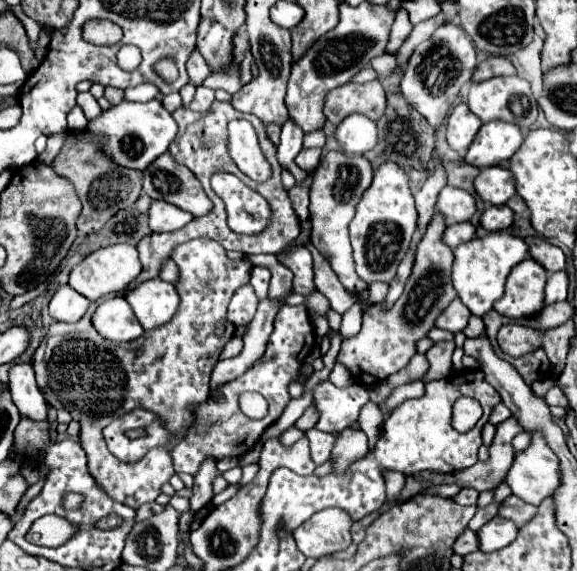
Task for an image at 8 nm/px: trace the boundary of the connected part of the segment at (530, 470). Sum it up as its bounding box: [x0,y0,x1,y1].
[505,431,559,505]

